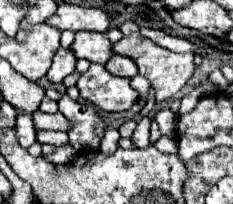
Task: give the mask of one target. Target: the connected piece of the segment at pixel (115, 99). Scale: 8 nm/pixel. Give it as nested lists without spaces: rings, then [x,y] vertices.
[[[90,64],[76,86],[86,102],[106,112],[128,110],[138,100],[136,90],[130,88],[130,80],[110,74],[102,64]]]

